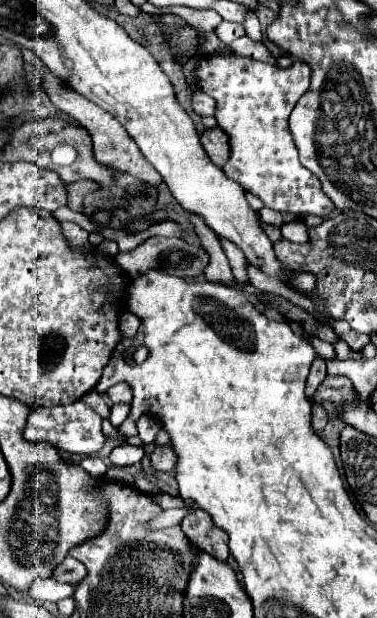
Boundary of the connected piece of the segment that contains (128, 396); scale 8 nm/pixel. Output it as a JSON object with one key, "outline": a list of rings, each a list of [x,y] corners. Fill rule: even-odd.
{"outline":[[[120,382],[112,388],[108,388],[106,394],[112,402],[132,402],[132,392],[130,392],[130,386],[126,382]]]}

